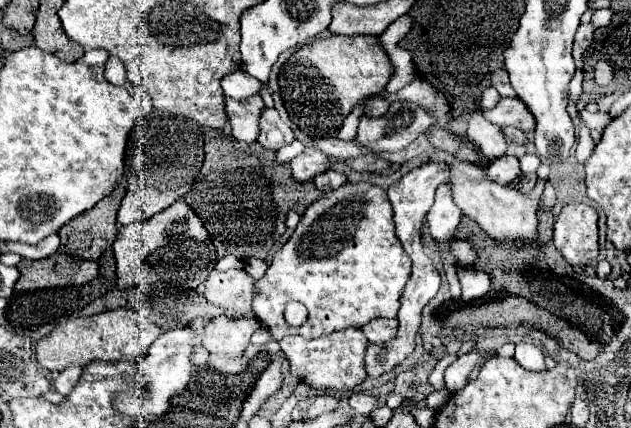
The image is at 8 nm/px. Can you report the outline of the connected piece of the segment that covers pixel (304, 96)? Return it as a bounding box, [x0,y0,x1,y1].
[278,36,392,138]

